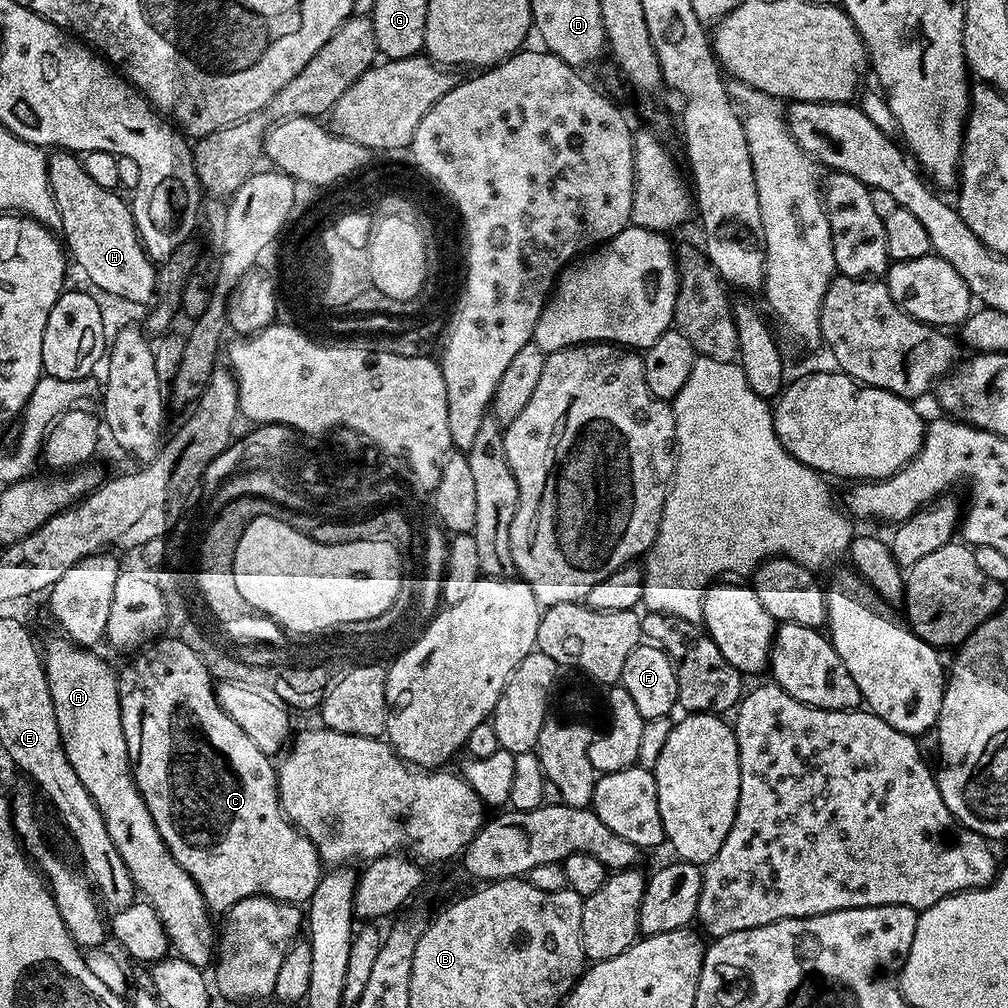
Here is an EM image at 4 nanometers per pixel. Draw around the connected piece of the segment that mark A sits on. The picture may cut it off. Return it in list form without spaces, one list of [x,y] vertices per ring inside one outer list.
[[[67,638],[52,640],[42,652],[44,673],[52,691],[54,702],[54,718],[58,718],[58,730],[62,738],[62,746],[66,750],[66,758],[70,758],[70,766],[74,766],[74,774],[78,774],[82,786],[94,798],[102,818],[106,822],[106,830],[110,830],[110,838],[114,838],[114,846],[118,846],[118,854],[126,862],[126,870],[134,878],[137,889],[142,893],[143,899],[151,904],[153,910],[160,916],[161,922],[168,935],[175,955],[181,956],[186,962],[194,966],[207,969],[214,960],[214,945],[218,936],[212,932],[210,909],[204,903],[198,886],[174,862],[166,842],[158,834],[154,822],[150,820],[150,810],[146,802],[140,797],[136,789],[136,780],[129,771],[128,751],[126,750],[126,734],[122,734],[122,718],[120,717],[120,681],[117,669],[112,669],[100,656],[95,656],[95,651],[84,646],[77,646]]]

